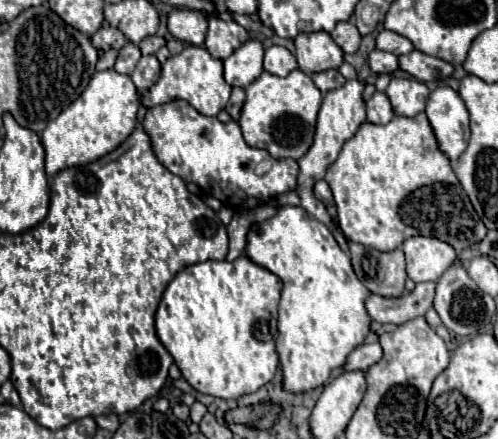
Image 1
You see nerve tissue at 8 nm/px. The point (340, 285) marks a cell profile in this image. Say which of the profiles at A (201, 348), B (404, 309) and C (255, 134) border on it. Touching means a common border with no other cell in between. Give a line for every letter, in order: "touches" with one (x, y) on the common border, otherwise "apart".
A: touches (277, 303)
B: touches (367, 311)
C: apart

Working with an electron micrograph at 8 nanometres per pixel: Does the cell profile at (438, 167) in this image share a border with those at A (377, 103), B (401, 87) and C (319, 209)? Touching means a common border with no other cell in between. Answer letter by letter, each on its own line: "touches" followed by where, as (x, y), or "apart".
A: touches (379, 123)
B: touches (409, 116)
C: touches (341, 148)

